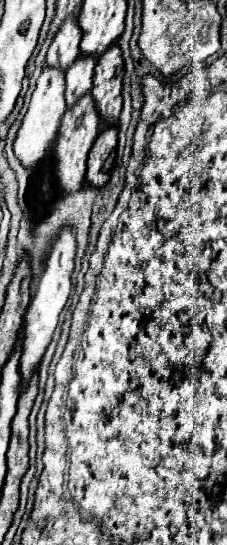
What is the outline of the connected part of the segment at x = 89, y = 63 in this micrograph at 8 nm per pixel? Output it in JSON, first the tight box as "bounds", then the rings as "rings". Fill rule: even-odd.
{"bounds":[66,57,96,107],"rings":[[[78,57],[70,69],[66,69],[66,105],[72,107],[78,97],[88,93],[92,89],[92,77],[94,77],[94,65],[96,57]]]}

